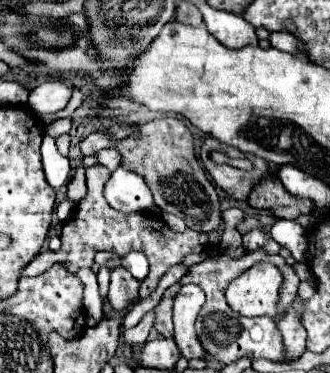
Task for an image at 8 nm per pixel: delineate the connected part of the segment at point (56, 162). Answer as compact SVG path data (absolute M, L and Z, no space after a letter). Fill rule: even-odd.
M45 134L43 138L43 146L41 146L41 154L43 154L43 168L45 168L45 176L47 176L47 182L59 190L67 178L69 178L69 160L63 158L59 152L57 152L57 146L55 146L55 138L49 138Z

